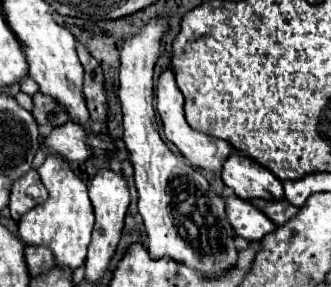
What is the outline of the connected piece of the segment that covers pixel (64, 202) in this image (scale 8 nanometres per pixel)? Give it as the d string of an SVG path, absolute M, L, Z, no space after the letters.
M48 155L44 165L38 167L38 173L44 187L48 189L48 199L20 217L18 235L26 245L46 245L54 253L58 267L76 271L86 259L94 229L94 213L88 199L88 187L72 173L72 169L62 157Z

